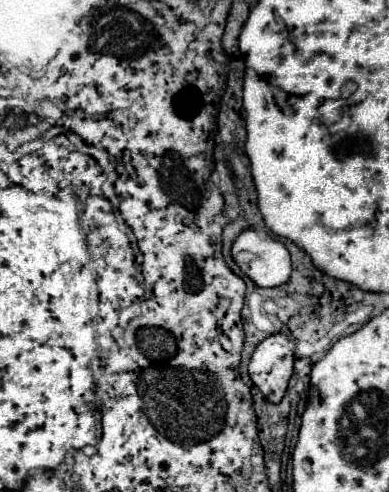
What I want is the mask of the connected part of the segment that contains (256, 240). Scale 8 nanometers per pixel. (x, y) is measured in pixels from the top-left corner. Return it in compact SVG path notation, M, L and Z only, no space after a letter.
M247 229L233 243L233 259L259 287L279 287L291 277L291 255L281 241L261 239Z

